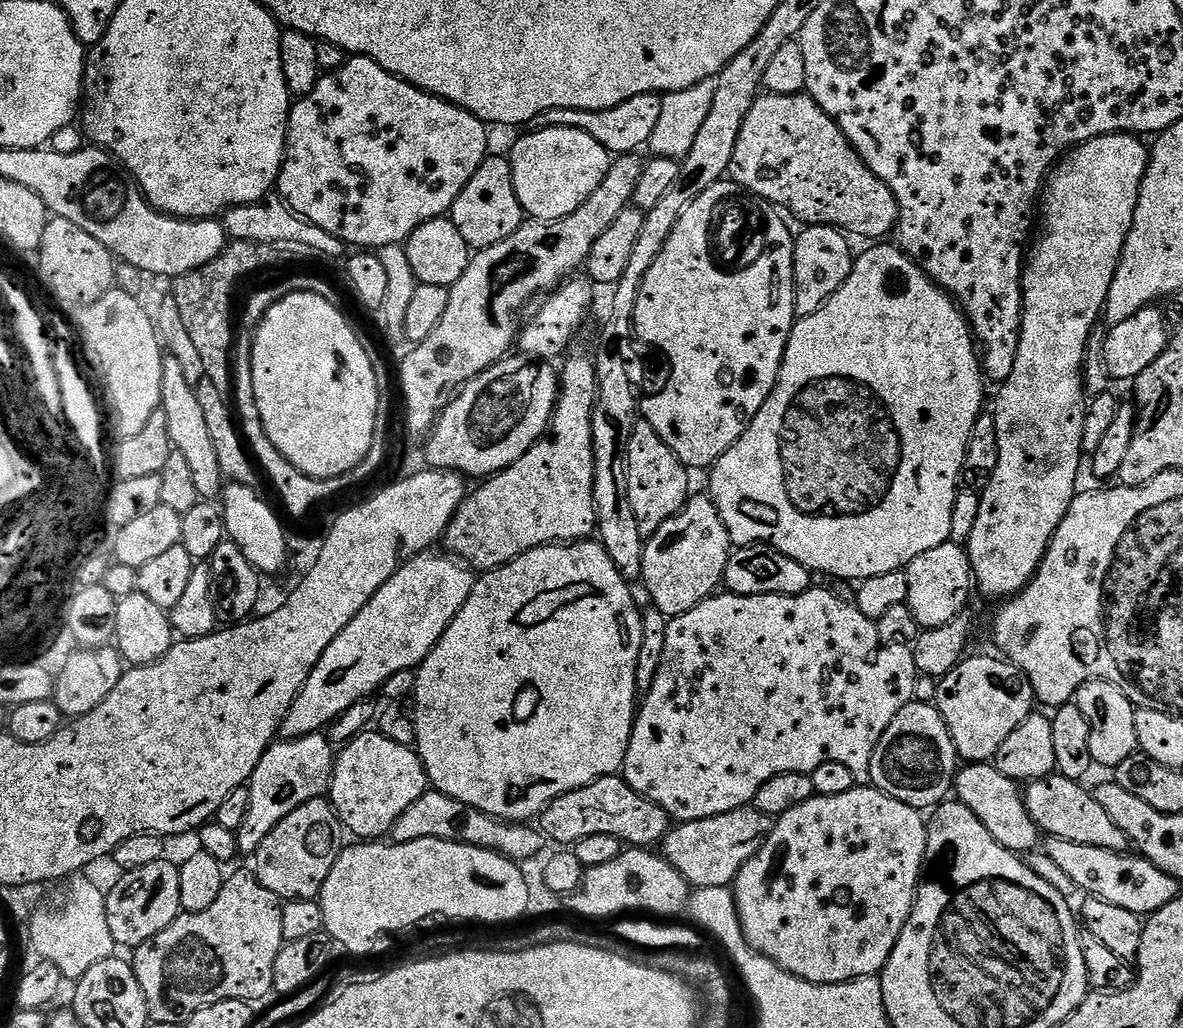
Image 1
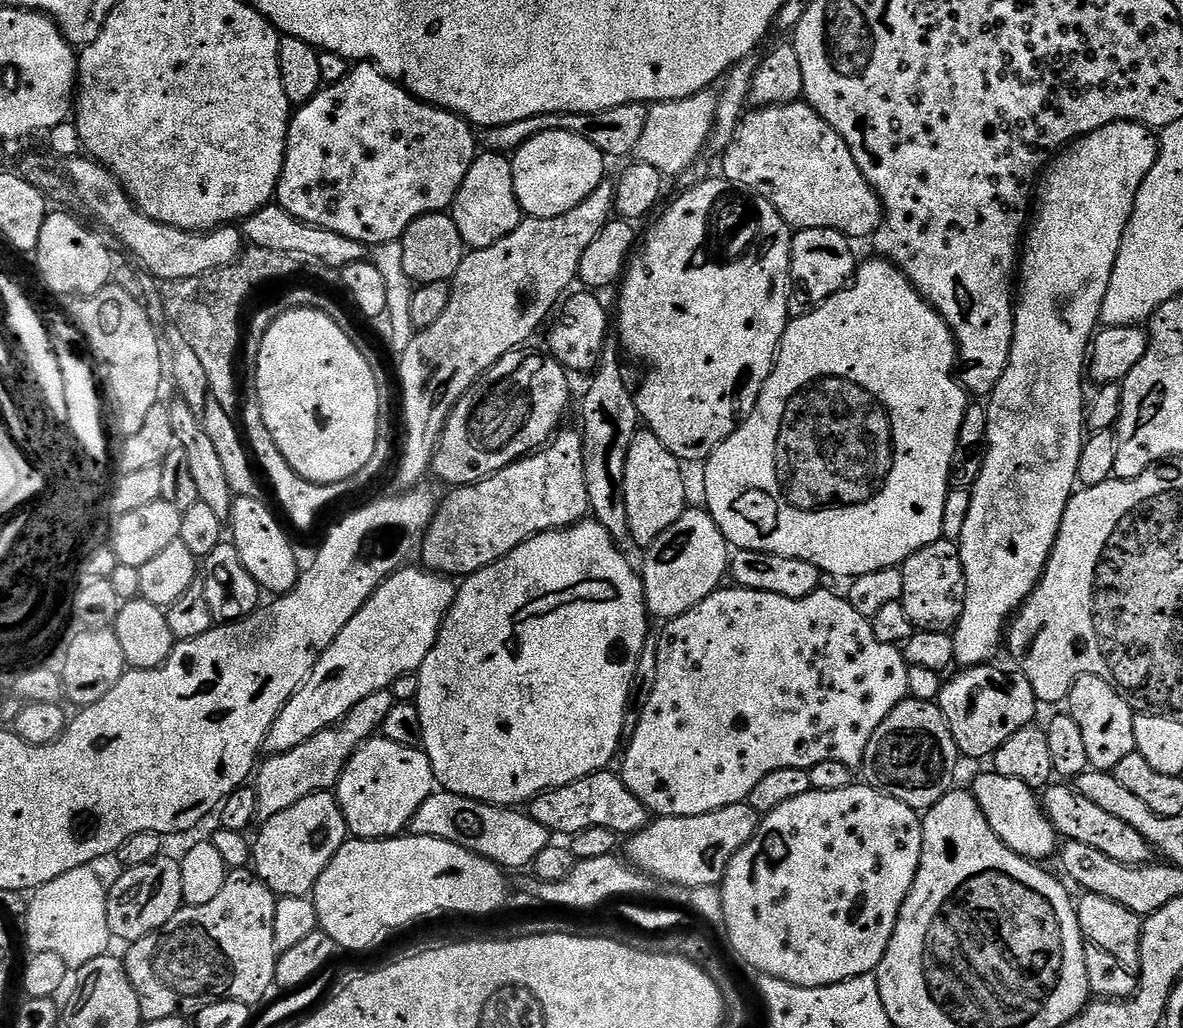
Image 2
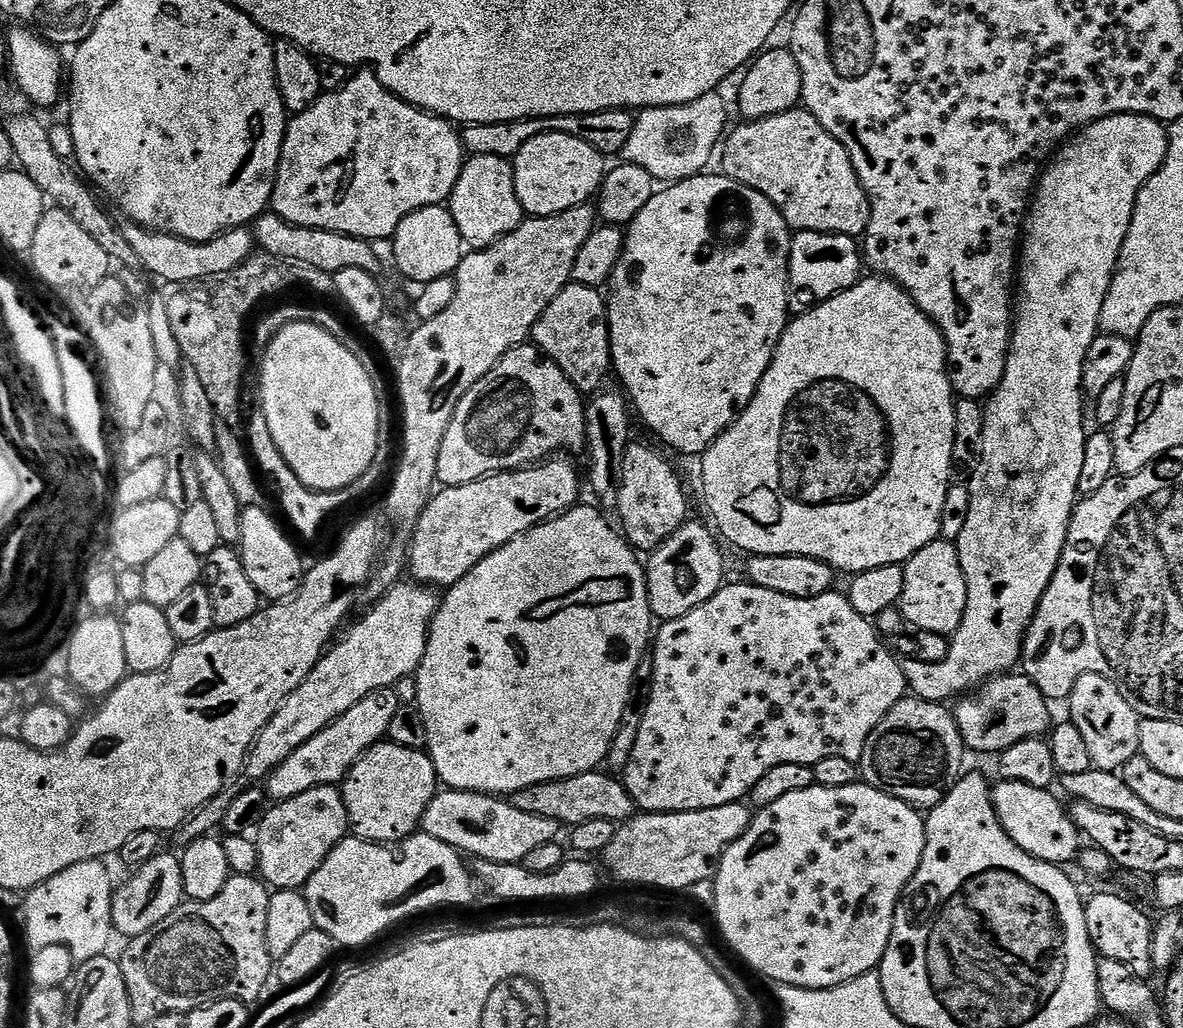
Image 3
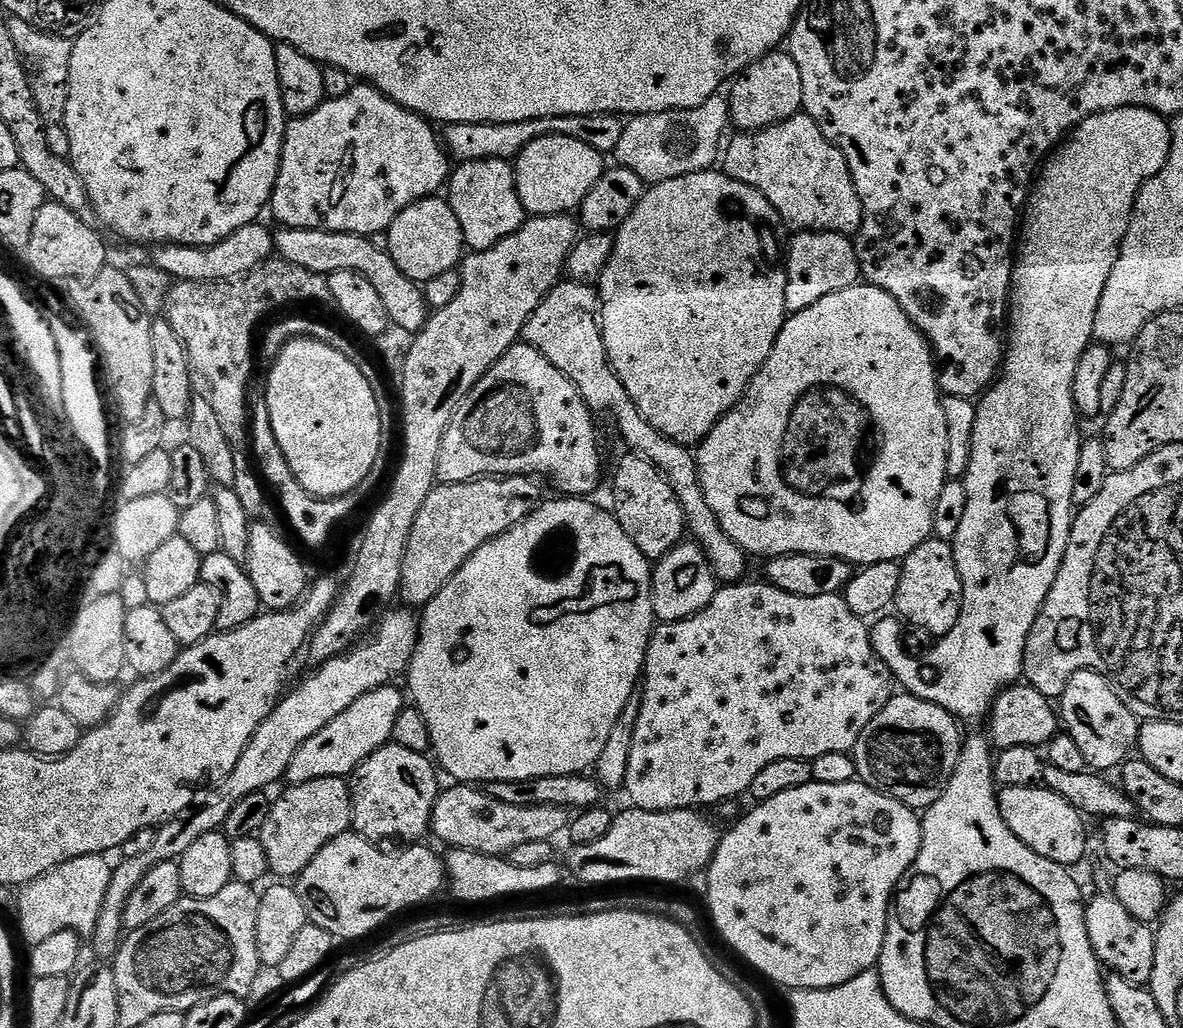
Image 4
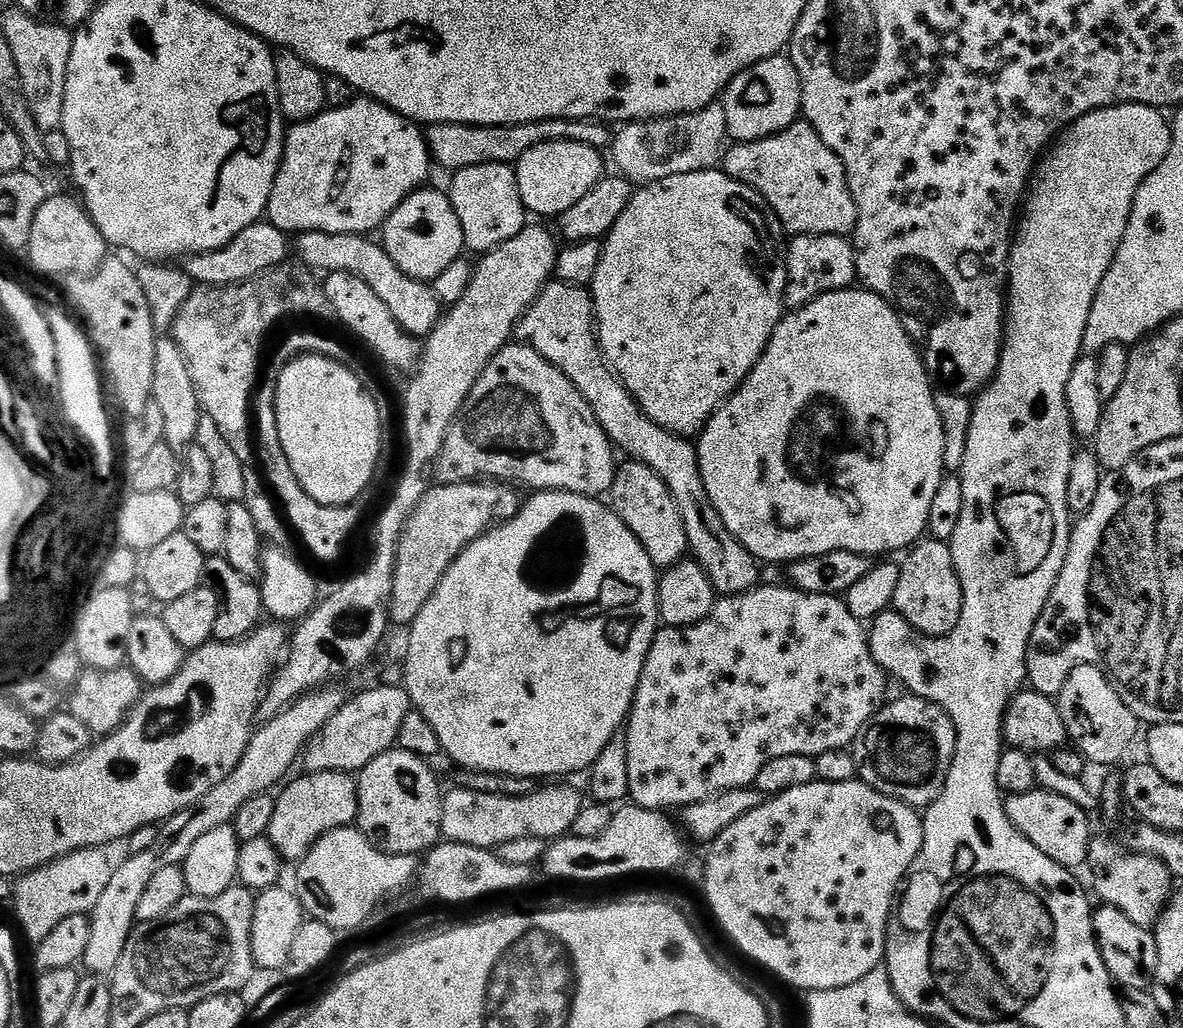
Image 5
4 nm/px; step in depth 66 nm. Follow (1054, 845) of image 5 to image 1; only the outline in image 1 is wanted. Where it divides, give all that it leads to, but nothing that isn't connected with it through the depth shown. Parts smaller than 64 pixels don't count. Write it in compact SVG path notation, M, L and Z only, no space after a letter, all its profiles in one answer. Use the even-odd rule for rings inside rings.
M965 763L956 773L954 796L974 813L974 818L978 818L978 822L982 822L982 826L986 826L986 830L990 830L990 834L994 834L996 841L1006 850L1027 854L1041 843L1040 827L1026 806L1021 785L1006 778L1006 774L996 769L995 763Z

